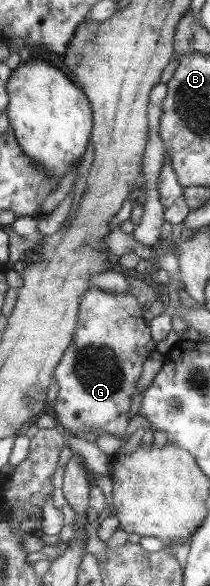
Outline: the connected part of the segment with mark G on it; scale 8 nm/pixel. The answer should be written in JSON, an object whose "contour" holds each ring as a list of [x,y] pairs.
{"contour":[[[89,287],[81,296],[78,306],[78,322],[71,344],[63,352],[63,358],[54,370],[57,397],[53,401],[53,414],[58,427],[74,435],[81,430],[101,430],[107,434],[121,436],[127,428],[131,396],[135,394],[135,382],[141,374],[141,364],[153,350],[153,340],[149,338],[147,322],[141,320],[138,299],[130,294],[110,295]]]}

